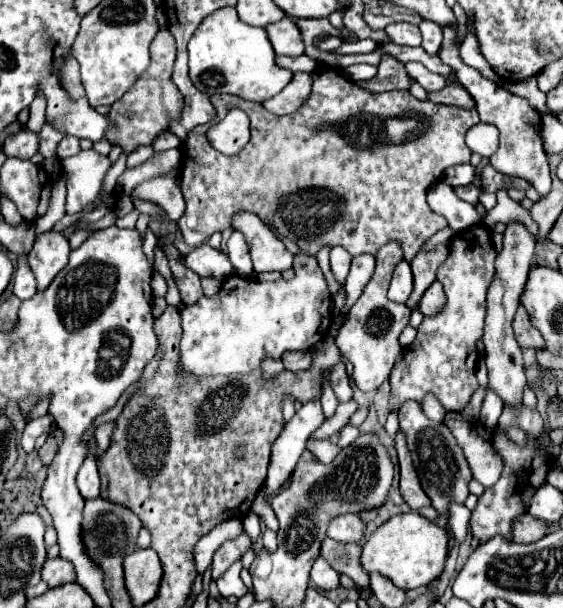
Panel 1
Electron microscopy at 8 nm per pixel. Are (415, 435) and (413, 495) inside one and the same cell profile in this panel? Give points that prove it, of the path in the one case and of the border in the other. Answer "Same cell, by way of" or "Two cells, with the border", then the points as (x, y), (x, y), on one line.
Two cells, with the border (399, 432), (402, 432), (405, 435), (405, 440), (414, 467), (416, 468), (422, 489), (428, 494), (428, 497), (431, 499), (431, 505)

